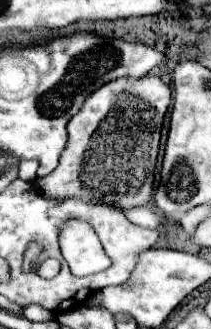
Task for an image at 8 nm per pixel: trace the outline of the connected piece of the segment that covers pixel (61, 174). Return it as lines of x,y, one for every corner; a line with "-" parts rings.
141,77
141,79
115,79
103,85
99,91
93,91
83,109
69,121
67,135
69,141
61,153
59,167
43,179
35,181
35,187
49,199
67,199
75,197
89,203
105,203
117,209
145,207
151,201
155,185
155,167
159,155
159,139
165,113
171,103
169,85
159,77

